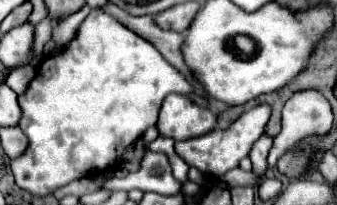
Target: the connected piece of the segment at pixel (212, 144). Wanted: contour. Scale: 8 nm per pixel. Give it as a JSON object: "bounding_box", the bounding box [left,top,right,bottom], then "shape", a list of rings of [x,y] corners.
{"bounding_box":[176,105,270,177],"shape":[[[260,105],[260,107],[254,107],[246,113],[242,113],[238,117],[238,121],[234,121],[230,125],[230,129],[222,131],[222,129],[214,129],[206,135],[200,135],[200,137],[194,137],[194,139],[186,139],[186,141],[176,141],[176,153],[190,165],[190,167],[196,167],[198,171],[206,173],[206,175],[214,175],[214,177],[220,177],[224,175],[226,171],[238,167],[240,159],[244,159],[252,147],[252,143],[264,133],[264,127],[270,119],[270,107],[268,105]]]}

